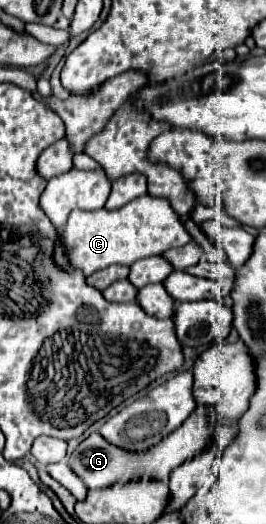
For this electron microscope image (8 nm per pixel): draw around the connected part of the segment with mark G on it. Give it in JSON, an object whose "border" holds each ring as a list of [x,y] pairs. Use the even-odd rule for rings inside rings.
{"border":[[[198,405],[194,409],[194,413],[176,431],[172,431],[160,443],[156,443],[144,451],[126,451],[126,449],[116,447],[110,441],[106,441],[100,433],[92,433],[74,449],[74,453],[68,459],[68,465],[84,481],[84,485],[88,489],[106,489],[112,485],[122,485],[122,483],[140,481],[140,479],[154,479],[154,481],[166,483],[170,473],[176,467],[190,461],[192,457],[204,453],[212,445],[214,433],[218,431],[216,417],[218,417],[218,413],[214,413],[214,407]]]}

